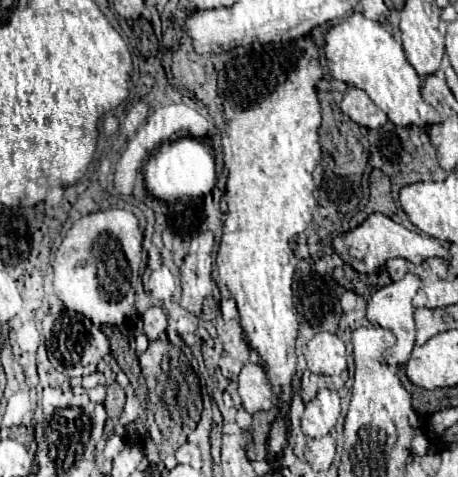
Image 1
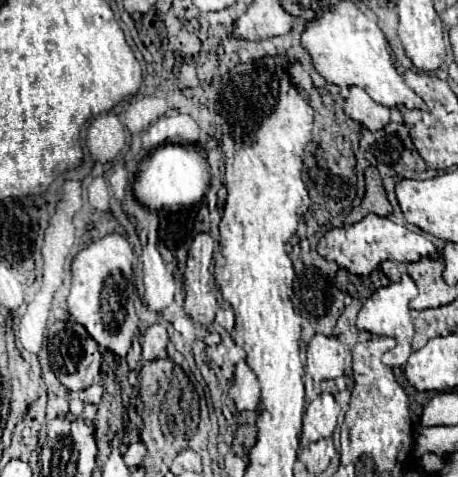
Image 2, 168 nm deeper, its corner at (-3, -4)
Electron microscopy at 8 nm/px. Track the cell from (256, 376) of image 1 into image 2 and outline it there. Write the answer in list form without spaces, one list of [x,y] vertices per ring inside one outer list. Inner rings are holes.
[[[245,360],[237,362],[235,378],[231,384],[231,398],[239,412],[245,410],[259,410],[261,402],[261,386],[257,380],[257,374],[249,368]]]

